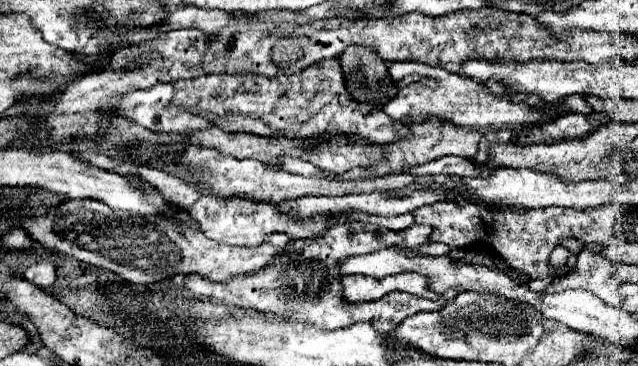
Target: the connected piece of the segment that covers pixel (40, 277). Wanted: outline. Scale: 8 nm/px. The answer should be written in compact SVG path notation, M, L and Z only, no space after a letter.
M50 259L34 263L24 271L24 279L28 279L30 283L36 283L38 287L44 287L44 289L56 281L56 275L58 275L56 265Z

